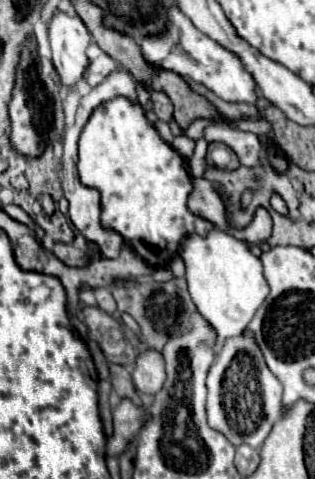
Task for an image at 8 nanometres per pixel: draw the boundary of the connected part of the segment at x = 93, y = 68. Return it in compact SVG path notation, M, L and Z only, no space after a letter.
M94 48L88 54L88 68L86 68L86 74L84 74L84 80L90 84L90 86L96 86L100 84L112 70L118 68L118 64L106 54L102 52L100 48Z

